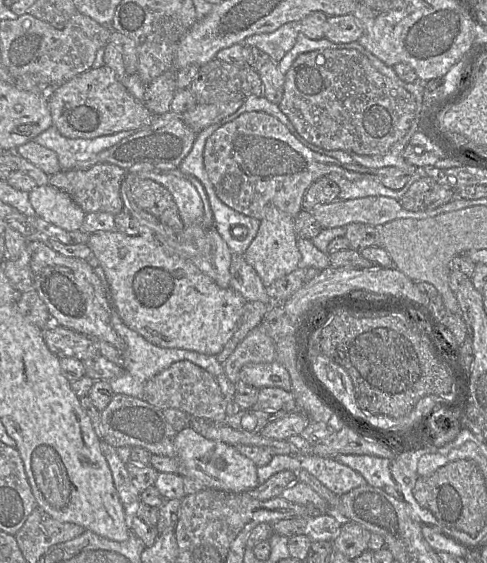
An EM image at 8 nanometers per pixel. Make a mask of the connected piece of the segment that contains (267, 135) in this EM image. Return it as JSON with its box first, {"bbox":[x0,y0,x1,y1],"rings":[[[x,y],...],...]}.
{"bbox":[203,111,409,220],"rings":[[[256,111],[241,114],[209,136],[203,159],[218,198],[231,209],[258,220],[265,216],[270,206],[295,217],[302,210],[302,199],[309,186],[330,173],[338,173],[350,181],[371,174],[392,190],[402,189],[409,180],[409,174],[397,167],[366,168],[356,163],[344,164],[314,152],[295,138],[277,118]]]}

